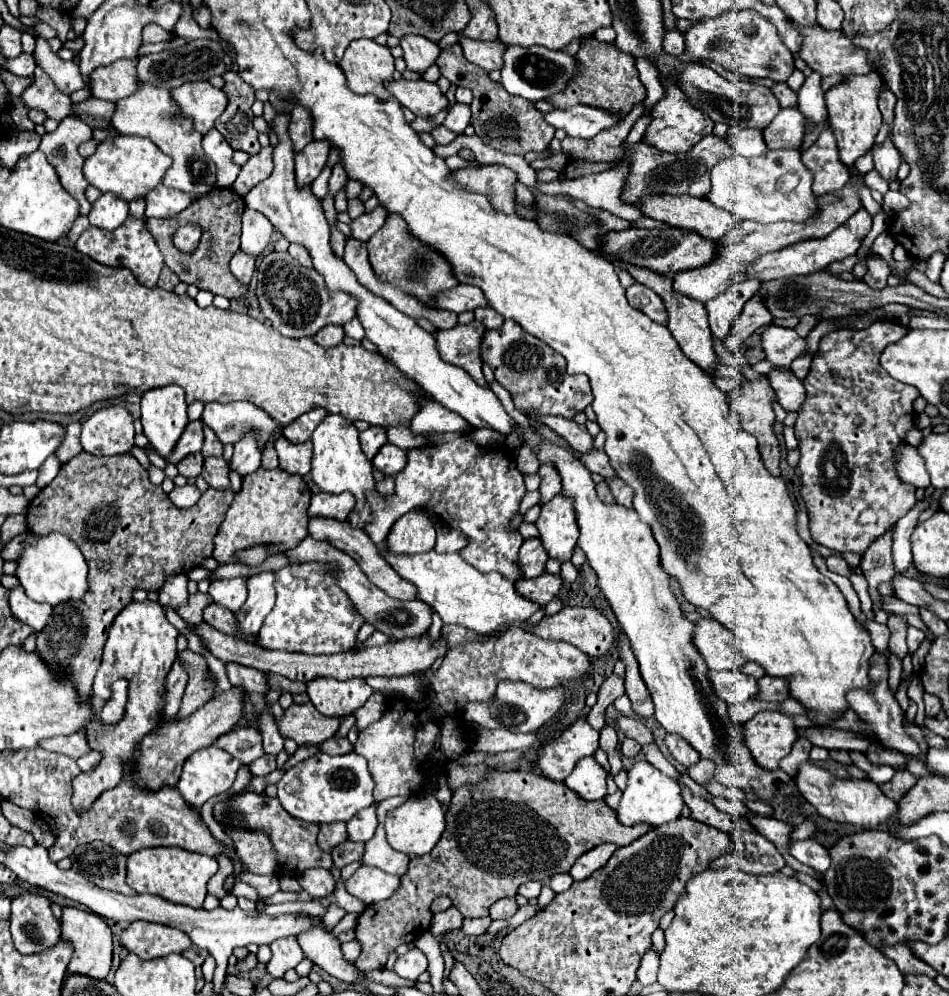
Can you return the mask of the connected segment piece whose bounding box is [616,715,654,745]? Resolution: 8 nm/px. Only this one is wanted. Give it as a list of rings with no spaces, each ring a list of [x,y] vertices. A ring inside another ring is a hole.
[[[620,715],[620,717],[616,719],[616,725],[618,725],[618,729],[620,729],[626,737],[638,741],[640,745],[646,745],[646,743],[652,743],[652,741],[654,741],[654,739],[652,739],[652,731],[650,731],[644,723],[636,723],[636,721],[630,719],[630,717]]]

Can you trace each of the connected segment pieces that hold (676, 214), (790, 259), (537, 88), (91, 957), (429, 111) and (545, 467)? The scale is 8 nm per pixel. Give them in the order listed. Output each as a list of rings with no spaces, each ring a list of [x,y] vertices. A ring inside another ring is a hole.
[[[658,195],[658,197],[646,197],[638,207],[648,217],[652,217],[652,219],[664,221],[664,223],[668,223],[672,227],[694,231],[700,237],[710,239],[710,241],[718,241],[720,237],[724,237],[724,233],[730,233],[738,225],[738,219],[732,213],[716,207],[708,199],[696,199],[696,197],[690,197],[690,195]]]
[[[862,207],[846,223],[842,223],[836,231],[832,231],[830,235],[826,235],[822,239],[806,239],[806,241],[800,241],[786,249],[780,249],[776,253],[768,253],[768,255],[760,257],[760,261],[756,261],[756,265],[752,265],[748,277],[758,277],[760,281],[772,281],[772,279],[782,279],[782,277],[822,271],[826,265],[830,265],[834,261],[842,261],[846,257],[856,255],[862,239],[870,233],[870,229],[872,229],[872,215]]]
[[[508,45],[504,53],[504,65],[502,65],[502,85],[508,93],[520,95],[530,101],[546,99],[552,93],[558,93],[568,85],[568,81],[576,75],[576,59],[562,53],[552,51],[546,47],[520,47],[520,45]]]
[[[62,907],[62,937],[74,943],[74,955],[70,959],[68,973],[82,973],[98,979],[104,979],[108,975],[112,965],[114,935],[100,915],[76,907]]]
[[[390,81],[386,89],[404,105],[408,107],[416,117],[432,117],[444,109],[448,109],[448,97],[440,91],[436,83],[430,81]]]
[[[552,461],[542,463],[538,473],[540,473],[540,477],[542,477],[542,485],[540,485],[542,501],[540,501],[540,503],[546,503],[546,501],[550,501],[554,495],[558,495],[558,493],[562,491],[560,473],[558,473],[558,469],[554,467],[554,463],[552,463]]]

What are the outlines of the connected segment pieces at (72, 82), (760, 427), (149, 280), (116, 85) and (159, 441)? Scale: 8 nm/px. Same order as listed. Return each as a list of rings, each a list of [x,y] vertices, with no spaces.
[[[38,37],[36,39],[36,49],[34,49],[34,59],[40,69],[48,73],[48,77],[56,83],[58,91],[70,95],[78,89],[84,87],[84,81],[80,77],[80,69],[76,61],[64,61],[58,53],[54,53],[48,45],[46,39]]]
[[[762,379],[762,381],[746,381],[746,383],[742,383],[736,391],[730,393],[730,399],[728,401],[730,401],[732,413],[740,419],[742,427],[758,439],[758,449],[760,449],[760,455],[762,455],[762,461],[764,461],[766,469],[772,475],[780,475],[780,467],[778,467],[778,463],[780,463],[780,443],[778,443],[776,433],[772,429],[776,417],[774,417],[774,411],[770,407],[770,401],[774,397],[776,397],[776,393],[770,387],[768,379]]]
[[[128,217],[128,221],[124,221],[124,225],[120,225],[120,229],[116,229],[114,233],[106,233],[104,229],[96,229],[96,227],[88,227],[82,237],[76,243],[76,249],[80,253],[86,253],[88,257],[92,257],[94,261],[108,265],[108,267],[126,267],[134,273],[134,277],[146,285],[146,287],[154,287],[158,281],[158,275],[164,267],[164,257],[158,249],[158,245],[154,243],[154,237],[148,233],[144,219],[134,219]]]
[[[116,61],[92,75],[92,95],[104,101],[120,101],[136,93],[140,81],[136,61]]]
[[[176,385],[150,389],[142,395],[140,407],[144,435],[154,451],[162,459],[168,459],[188,425],[188,403],[184,389]]]

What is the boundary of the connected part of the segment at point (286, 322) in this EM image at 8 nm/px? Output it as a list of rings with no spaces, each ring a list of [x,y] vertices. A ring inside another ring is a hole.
[[[268,253],[258,265],[256,297],[270,325],[284,337],[314,337],[326,325],[346,325],[354,319],[356,299],[344,293],[328,293],[324,279],[314,269],[308,271],[290,253]]]

